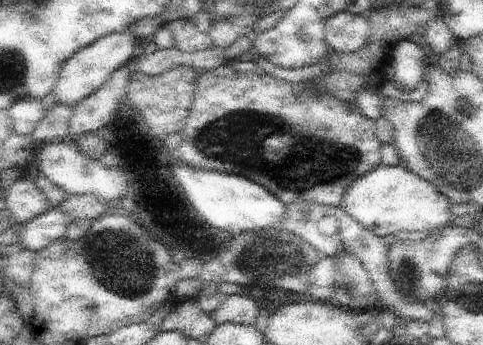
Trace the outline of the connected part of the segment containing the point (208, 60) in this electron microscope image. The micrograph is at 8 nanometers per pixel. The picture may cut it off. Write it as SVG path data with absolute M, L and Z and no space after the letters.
M239 35L237 41L233 41L233 45L225 51L215 49L215 45L201 53L185 53L173 47L173 49L159 49L151 55L141 55L139 59L135 59L135 63L137 63L137 71L145 71L153 77L159 77L165 71L171 71L175 67L191 67L191 69L209 71L211 67L225 65L229 59L233 61L233 57L239 53L253 55L253 45L247 35Z

